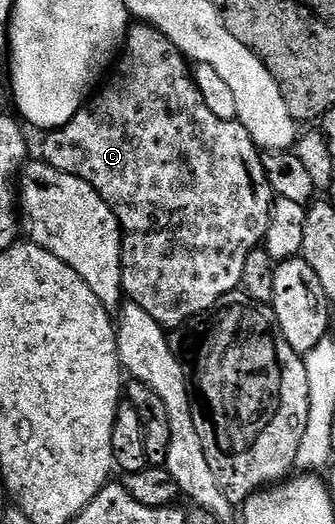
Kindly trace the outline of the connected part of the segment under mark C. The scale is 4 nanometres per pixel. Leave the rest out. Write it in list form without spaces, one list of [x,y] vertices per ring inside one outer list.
[[[135,22],[126,32],[126,42],[120,55],[121,58],[117,60],[109,76],[110,84],[108,84],[108,79],[105,86],[93,96],[92,102],[80,108],[76,117],[68,121],[68,125],[49,132],[43,138],[46,140],[42,143],[41,158],[64,173],[72,173],[88,181],[88,185],[92,185],[92,189],[96,189],[96,193],[104,197],[104,201],[110,206],[112,213],[116,213],[118,223],[122,226],[122,273],[125,279],[125,298],[129,302],[140,305],[140,309],[144,309],[144,313],[148,313],[152,321],[156,321],[164,329],[171,329],[170,327],[178,327],[181,323],[196,318],[197,315],[205,316],[220,297],[239,290],[244,261],[266,238],[270,205],[276,196],[274,190],[268,185],[268,179],[264,173],[263,152],[252,141],[248,129],[244,129],[244,125],[237,121],[232,123],[220,121],[220,117],[216,117],[216,113],[212,113],[212,109],[204,105],[202,94],[198,92],[198,87],[194,83],[188,60],[185,55],[180,54],[176,45],[172,45],[172,41],[168,41],[155,27]]]

